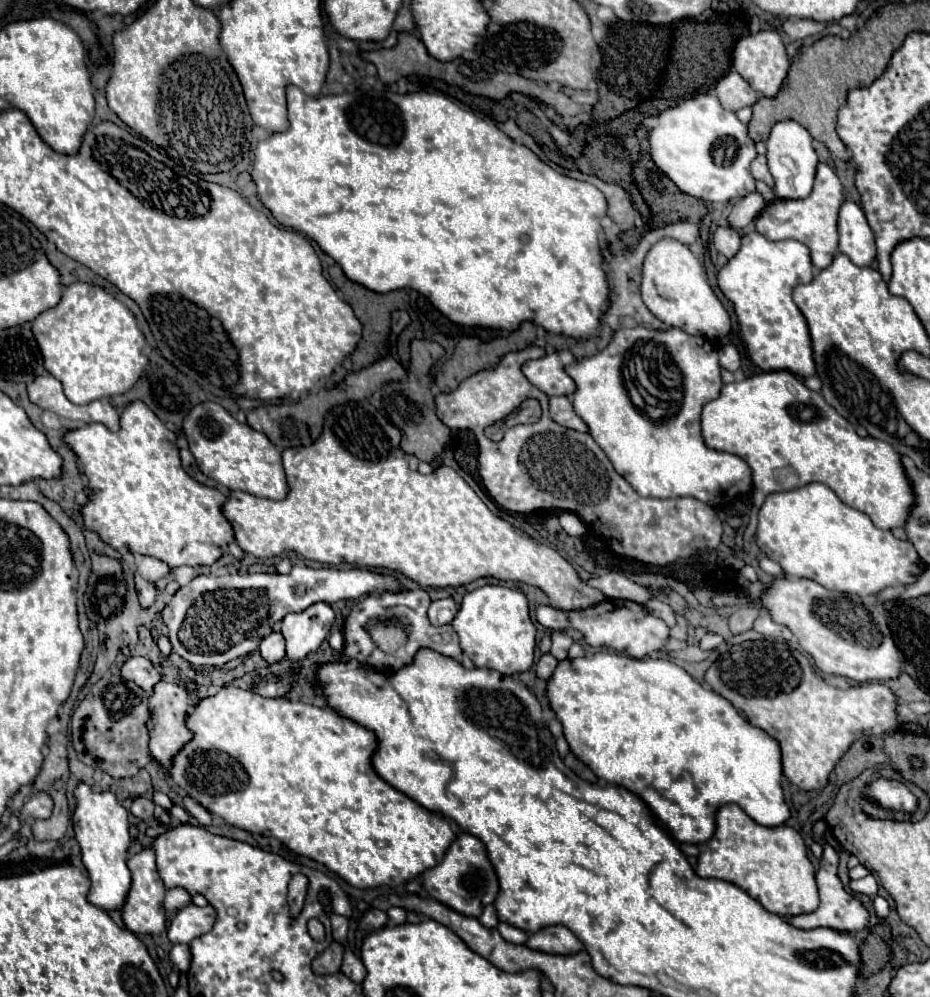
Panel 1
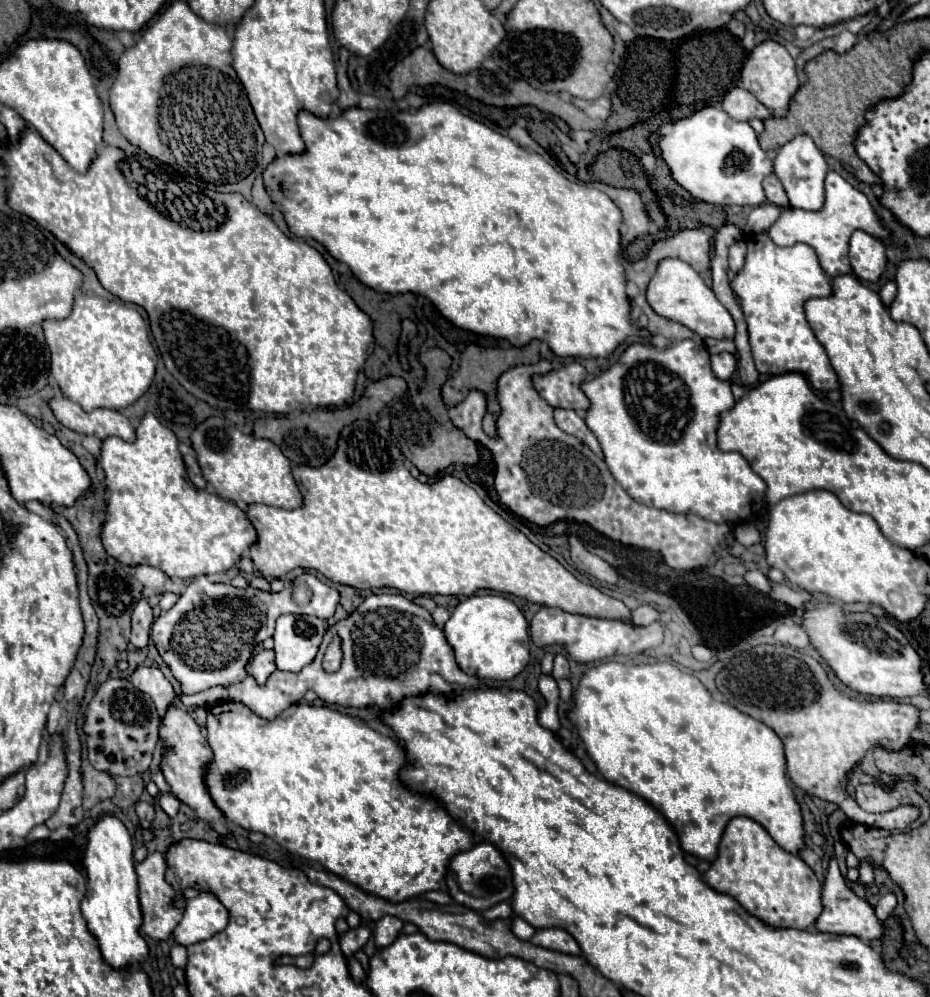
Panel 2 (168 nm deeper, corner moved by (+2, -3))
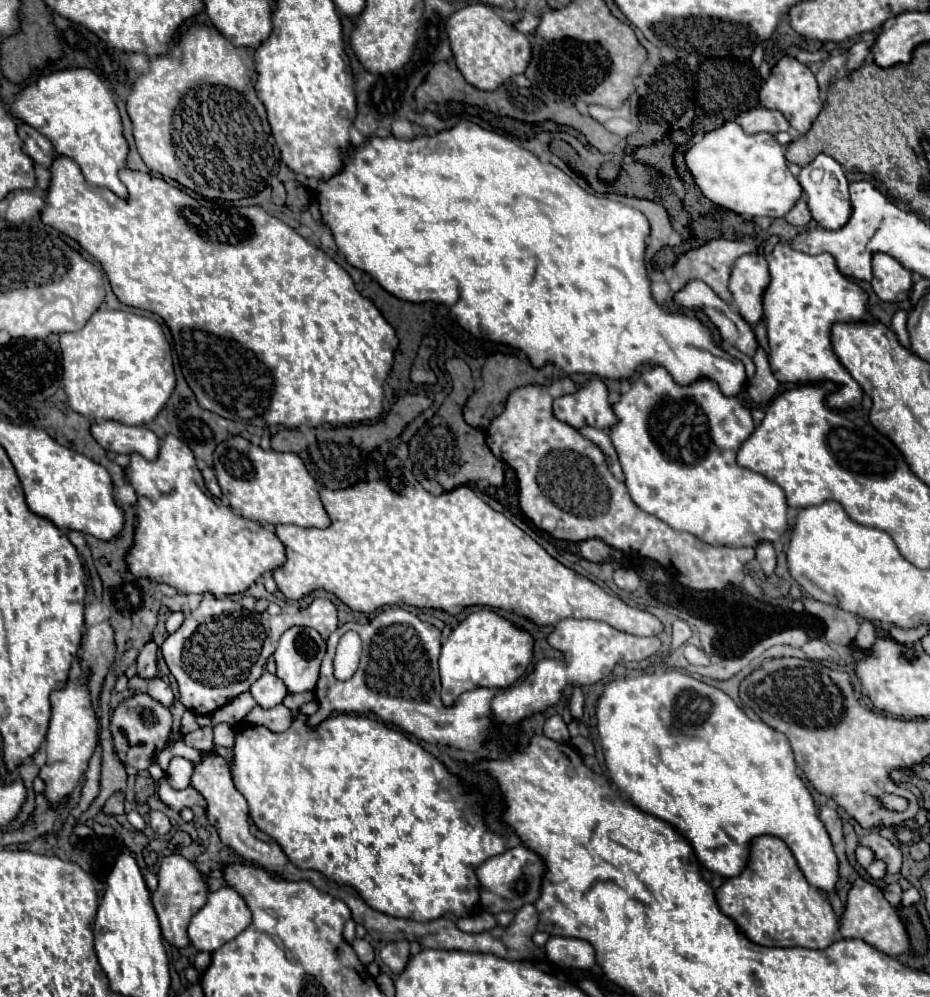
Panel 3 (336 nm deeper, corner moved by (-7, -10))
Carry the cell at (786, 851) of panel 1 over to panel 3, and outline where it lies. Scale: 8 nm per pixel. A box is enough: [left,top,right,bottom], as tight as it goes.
[716,837,838,949]

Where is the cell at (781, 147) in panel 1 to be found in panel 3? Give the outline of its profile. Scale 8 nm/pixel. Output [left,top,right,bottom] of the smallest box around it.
[798,155,852,231]

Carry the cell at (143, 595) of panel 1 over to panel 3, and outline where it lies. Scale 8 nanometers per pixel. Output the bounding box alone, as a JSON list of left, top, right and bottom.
[136,641,156,679]

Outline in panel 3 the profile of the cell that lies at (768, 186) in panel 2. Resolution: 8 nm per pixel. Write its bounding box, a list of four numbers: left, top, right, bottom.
[784,197,812,227]

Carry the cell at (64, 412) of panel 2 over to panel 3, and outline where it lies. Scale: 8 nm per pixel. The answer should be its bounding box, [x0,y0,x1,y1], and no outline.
[92,421,160,461]

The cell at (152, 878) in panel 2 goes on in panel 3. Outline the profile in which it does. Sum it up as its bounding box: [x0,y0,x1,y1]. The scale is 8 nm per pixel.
[152,855,208,947]

